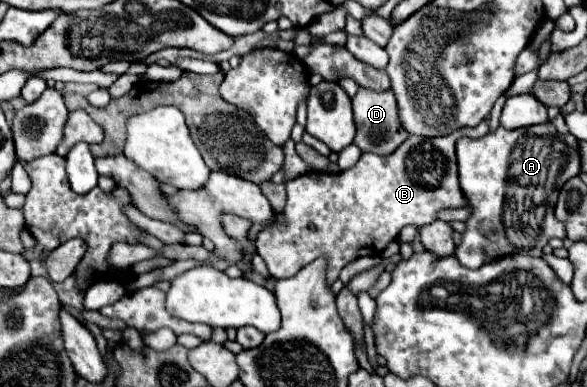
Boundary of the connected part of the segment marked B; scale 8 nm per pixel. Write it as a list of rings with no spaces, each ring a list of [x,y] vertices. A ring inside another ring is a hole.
[[[487,121],[473,129],[459,129],[445,137],[407,137],[395,153],[381,157],[363,153],[361,159],[341,173],[311,171],[285,183],[287,203],[283,227],[265,227],[255,237],[257,253],[267,263],[271,277],[297,275],[299,269],[323,257],[327,261],[327,283],[335,283],[339,271],[357,257],[381,255],[407,225],[421,229],[433,223],[435,213],[449,207],[465,207],[465,197],[457,185],[455,143],[461,137],[483,137],[489,133]],[[315,225],[315,231],[309,229]]]

